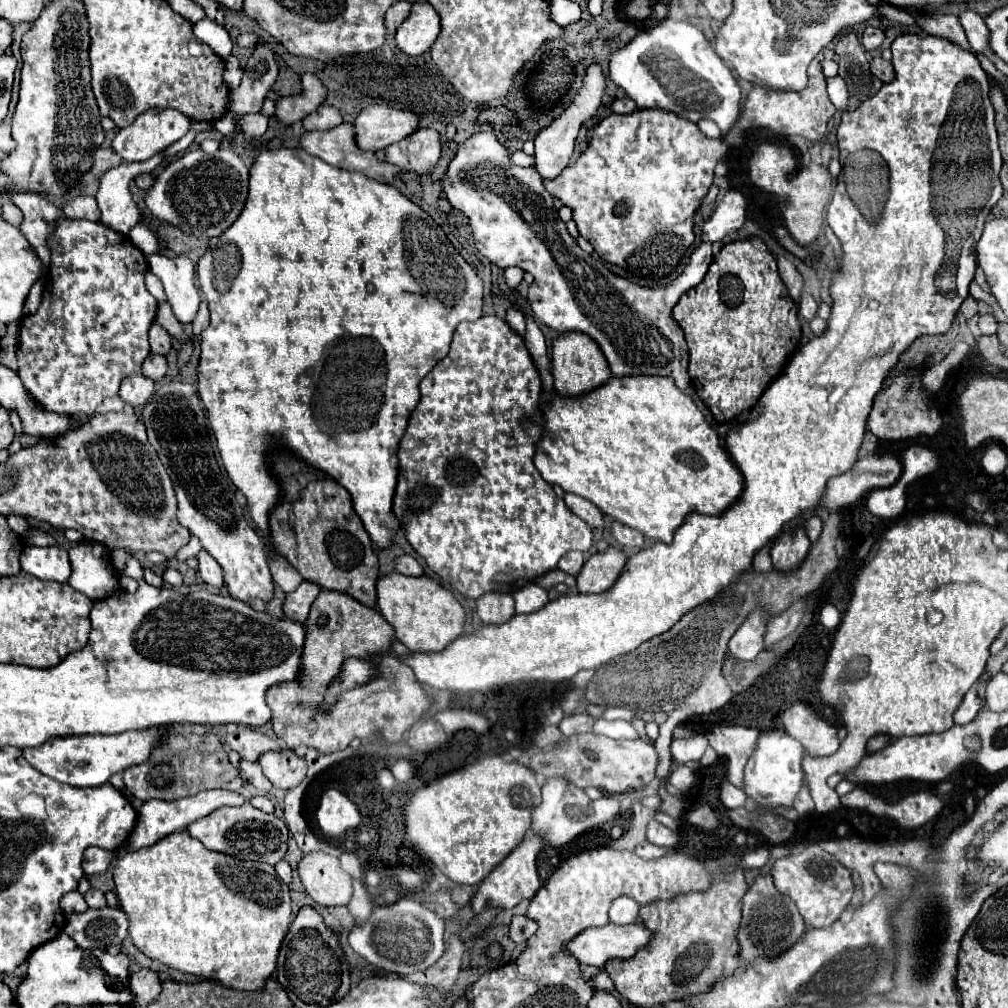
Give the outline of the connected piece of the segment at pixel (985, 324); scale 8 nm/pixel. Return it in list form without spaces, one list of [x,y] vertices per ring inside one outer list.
[[[980,316],[980,320],[978,320],[978,328],[980,328],[980,332],[982,332],[982,334],[994,336],[994,334],[996,334],[998,324],[996,324],[994,316]]]

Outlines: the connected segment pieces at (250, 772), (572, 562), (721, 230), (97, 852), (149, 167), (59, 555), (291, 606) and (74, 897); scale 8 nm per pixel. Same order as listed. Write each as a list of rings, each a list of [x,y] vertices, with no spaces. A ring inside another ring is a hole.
[[[240,760],[240,774],[246,782],[254,784],[254,788],[258,788],[260,792],[270,792],[272,790],[272,782],[262,774],[262,768],[260,768],[258,762]]]
[[[568,552],[558,564],[560,570],[564,570],[566,574],[572,574],[572,576],[578,576],[582,566],[584,566],[584,554],[578,554],[578,552]]]
[[[728,190],[702,226],[702,242],[718,242],[726,234],[736,232],[744,224],[744,196],[738,190]]]
[[[90,846],[84,850],[84,860],[82,860],[82,868],[86,874],[102,874],[106,872],[106,868],[110,866],[114,858],[114,852]]]
[[[156,154],[154,158],[146,162],[134,162],[134,164],[122,164],[114,170],[108,170],[100,180],[98,190],[98,206],[102,212],[102,224],[110,226],[112,230],[118,230],[118,234],[128,234],[134,224],[140,220],[138,204],[132,200],[130,194],[130,180],[134,180],[138,174],[152,172],[162,162],[162,154]]]
[[[26,546],[20,562],[24,572],[30,572],[42,580],[66,582],[66,578],[70,578],[68,552],[58,546]]]
[[[302,582],[294,592],[288,592],[282,606],[286,618],[304,624],[306,614],[310,612],[310,606],[318,594],[320,594],[320,586],[314,582]]]
[[[80,892],[64,894],[60,906],[62,906],[62,910],[64,910],[66,916],[70,916],[70,914],[78,914],[78,912],[84,912],[84,910],[88,908],[88,904],[86,904],[86,900],[84,900],[84,896],[82,896]]]

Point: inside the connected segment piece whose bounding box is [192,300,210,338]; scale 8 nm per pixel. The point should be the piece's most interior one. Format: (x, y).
(200, 322)

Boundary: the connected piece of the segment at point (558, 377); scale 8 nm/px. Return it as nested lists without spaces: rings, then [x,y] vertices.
[[[564,332],[552,344],[552,376],[556,394],[578,396],[602,386],[612,376],[612,372],[606,358],[602,356],[602,350],[596,346],[596,342],[592,342],[590,336],[582,332]]]

